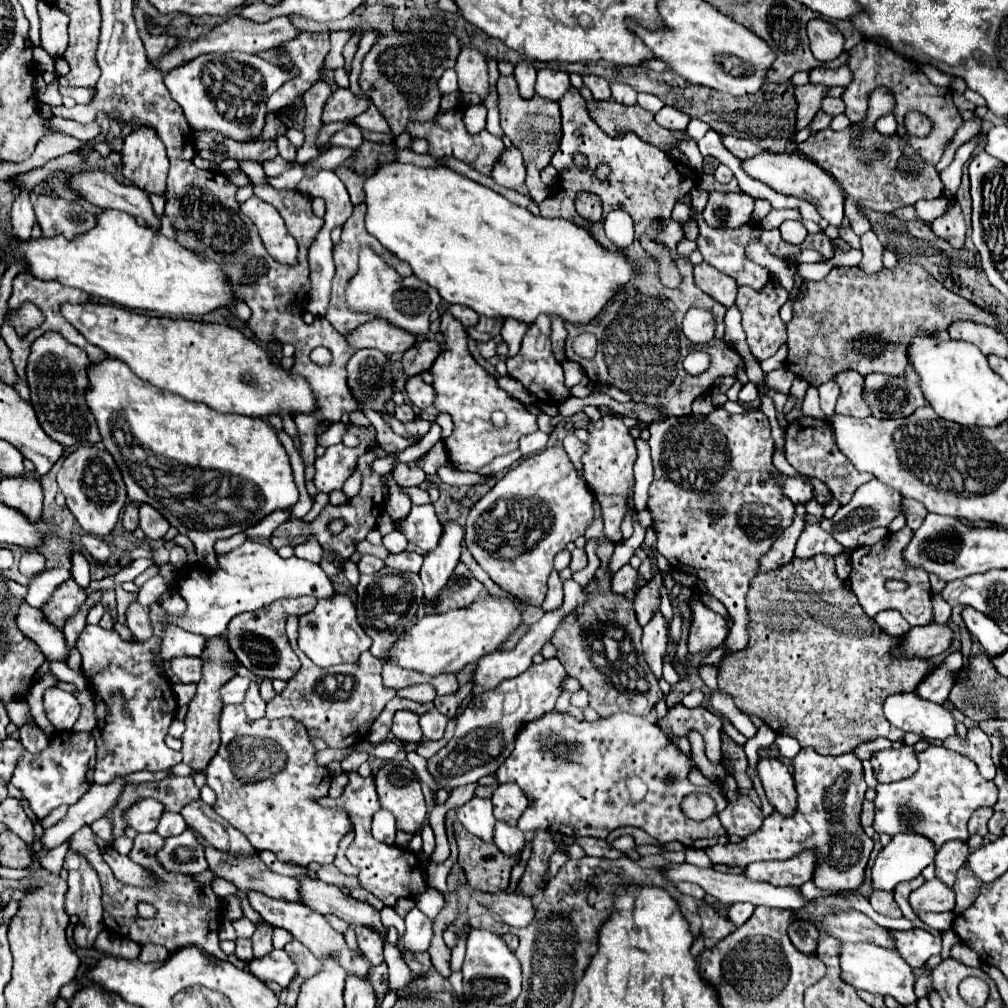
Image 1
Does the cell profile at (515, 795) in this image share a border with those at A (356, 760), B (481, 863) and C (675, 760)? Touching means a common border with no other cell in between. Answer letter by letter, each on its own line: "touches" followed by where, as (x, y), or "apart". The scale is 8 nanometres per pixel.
A: apart
B: apart
C: touches (517, 786)

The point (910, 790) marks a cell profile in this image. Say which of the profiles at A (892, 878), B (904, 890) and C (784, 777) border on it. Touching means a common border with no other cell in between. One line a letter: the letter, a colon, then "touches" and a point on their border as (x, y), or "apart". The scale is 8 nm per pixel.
A: touches (919, 834)
B: apart
C: apart

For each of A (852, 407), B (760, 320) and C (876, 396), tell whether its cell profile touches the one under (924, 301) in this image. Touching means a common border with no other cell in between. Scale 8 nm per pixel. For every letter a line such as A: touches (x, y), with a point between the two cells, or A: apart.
A: touches (848, 370)
B: touches (786, 334)
C: touches (888, 373)

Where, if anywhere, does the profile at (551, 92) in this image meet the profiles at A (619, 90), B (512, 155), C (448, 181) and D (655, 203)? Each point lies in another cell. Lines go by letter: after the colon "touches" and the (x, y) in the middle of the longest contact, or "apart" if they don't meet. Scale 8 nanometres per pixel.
A: apart
B: apart
C: apart
D: touches (565, 93)

